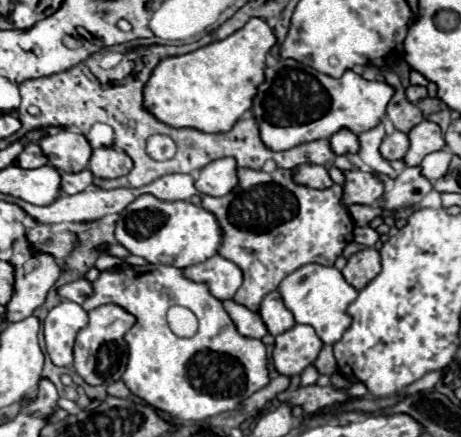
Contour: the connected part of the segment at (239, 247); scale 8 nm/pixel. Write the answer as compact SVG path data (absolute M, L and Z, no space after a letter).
M238 168L236 174L238 174L238 184L232 192L228 192L222 198L202 196L202 206L216 216L216 222L222 230L222 242L220 242L218 254L234 262L244 274L244 282L240 290L236 292L234 302L256 312L260 308L262 298L268 292L276 290L284 274L290 274L292 270L304 264L310 264L310 262L332 266L334 260L342 254L344 246L352 242L354 220L350 218L348 210L340 206L340 194L342 194L340 184L332 184L326 190L312 190L306 186L296 186L296 182L292 182L292 170L280 170L280 168L276 168L270 174L262 170L240 170Z

